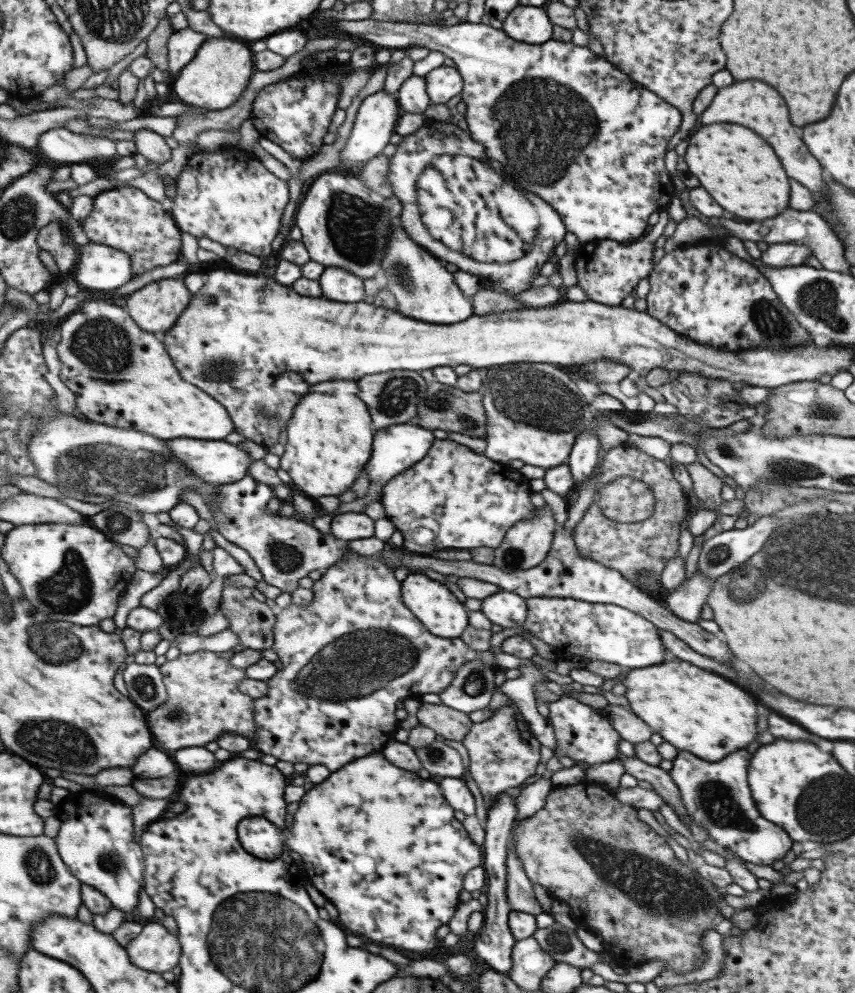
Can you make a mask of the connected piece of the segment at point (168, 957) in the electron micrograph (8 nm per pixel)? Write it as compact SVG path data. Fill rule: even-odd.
M159 921L144 922L140 933L123 948L132 965L161 974L178 965L181 945Z

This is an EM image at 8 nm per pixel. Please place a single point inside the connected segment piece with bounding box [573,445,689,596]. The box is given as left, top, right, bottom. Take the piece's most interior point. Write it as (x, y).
(638, 551)

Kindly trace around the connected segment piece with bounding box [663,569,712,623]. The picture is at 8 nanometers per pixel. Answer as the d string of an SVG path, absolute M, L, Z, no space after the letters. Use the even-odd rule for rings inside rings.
M696 569L687 582L675 588L665 598L665 608L685 622L696 623L699 620L699 610L712 588L705 577L703 571Z

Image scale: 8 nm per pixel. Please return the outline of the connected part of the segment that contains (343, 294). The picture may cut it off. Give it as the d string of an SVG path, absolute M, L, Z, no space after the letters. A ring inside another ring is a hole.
M328 266L318 278L322 297L327 300L344 303L354 303L363 300L362 279L346 270Z

